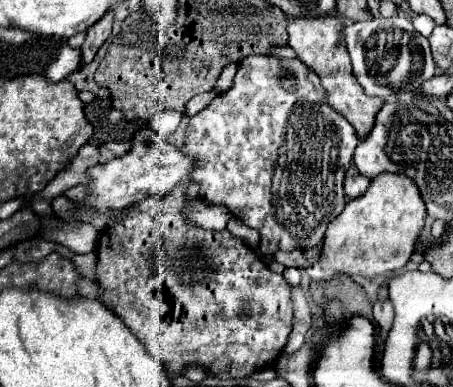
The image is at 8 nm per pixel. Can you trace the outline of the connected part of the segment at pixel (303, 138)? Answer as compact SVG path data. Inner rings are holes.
M250 55L240 61L232 87L218 93L206 109L188 121L180 149L196 161L192 181L200 185L202 199L228 207L242 223L258 229L264 255L274 255L276 249L294 251L320 245L328 223L346 207L342 181L360 139L340 113L322 103L320 79L304 63L274 55Z

